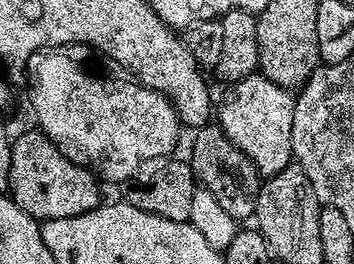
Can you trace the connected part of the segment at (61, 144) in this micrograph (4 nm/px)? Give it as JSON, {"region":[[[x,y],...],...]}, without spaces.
{"region":[[[49,52],[39,58],[41,60],[34,68],[31,78],[31,106],[40,124],[38,124],[40,131],[43,132],[51,143],[58,147],[59,152],[62,153],[63,156],[69,157],[71,161],[83,167],[91,168],[91,170],[98,173],[105,182],[107,180],[109,182],[116,182],[116,184],[122,184],[131,177],[137,177],[152,171],[155,167],[159,166],[161,161],[168,159],[172,153],[174,153],[171,151],[174,150],[175,143],[179,140],[181,125],[179,122],[179,115],[175,113],[175,107],[171,105],[171,101],[168,100],[167,97],[162,96],[160,92],[153,91],[152,88],[147,88],[131,80],[125,82],[123,80],[111,80],[109,78],[93,76],[85,72],[73,59],[61,53],[62,52]]]}

